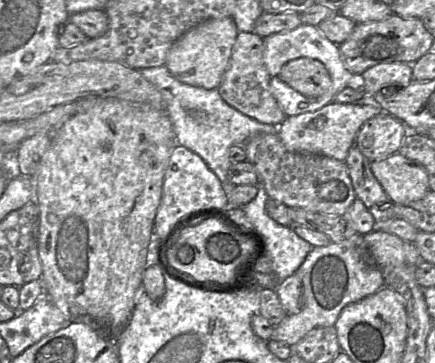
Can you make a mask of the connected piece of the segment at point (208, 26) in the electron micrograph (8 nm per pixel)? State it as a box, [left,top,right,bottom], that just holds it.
[165,17,239,89]

